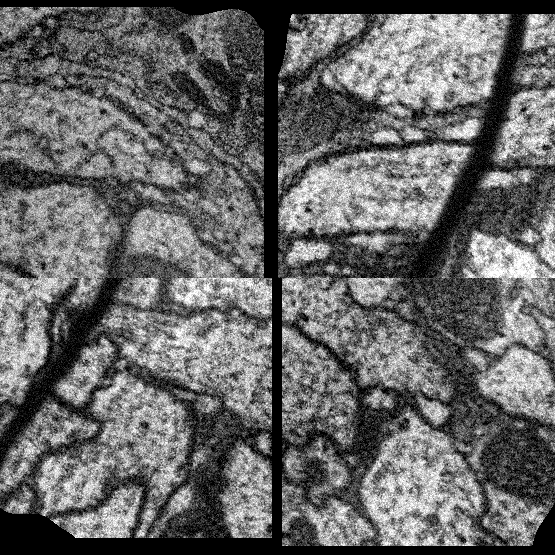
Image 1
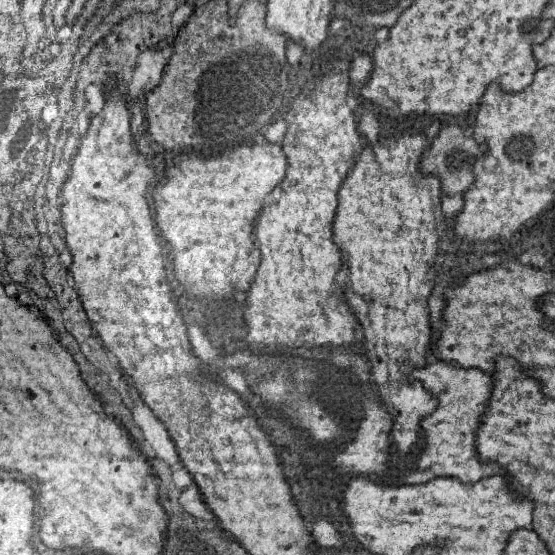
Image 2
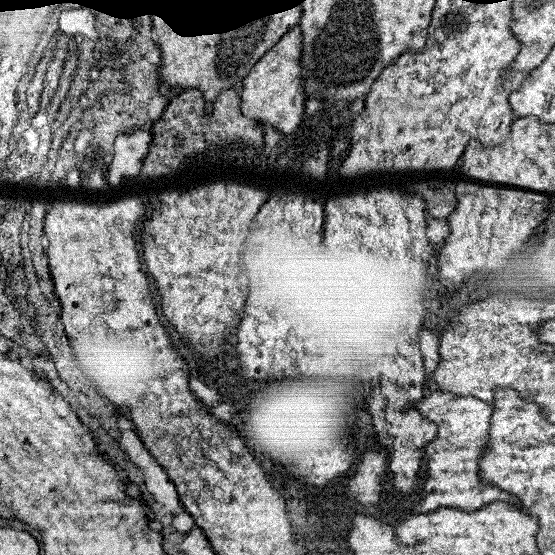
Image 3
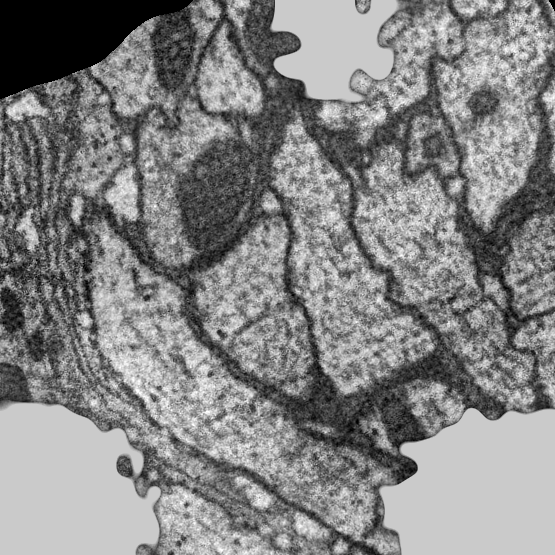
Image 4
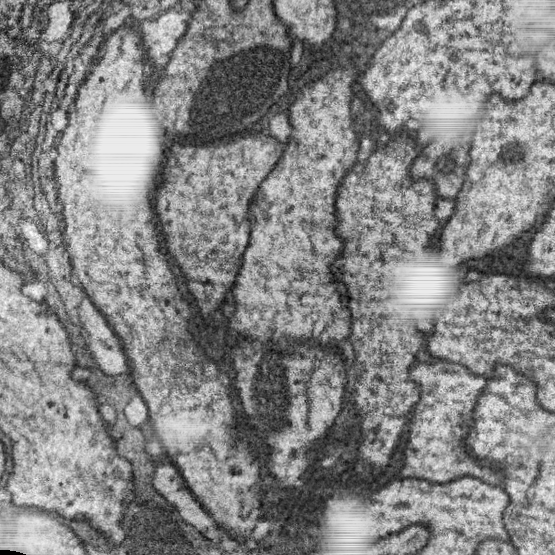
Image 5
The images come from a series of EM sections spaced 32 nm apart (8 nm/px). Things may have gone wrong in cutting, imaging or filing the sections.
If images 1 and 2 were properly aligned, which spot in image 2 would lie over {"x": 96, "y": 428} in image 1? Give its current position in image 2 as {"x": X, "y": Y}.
{"x": 498, "y": 358}

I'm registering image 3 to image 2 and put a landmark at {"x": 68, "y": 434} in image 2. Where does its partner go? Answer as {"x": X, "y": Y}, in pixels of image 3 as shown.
{"x": 67, "y": 482}

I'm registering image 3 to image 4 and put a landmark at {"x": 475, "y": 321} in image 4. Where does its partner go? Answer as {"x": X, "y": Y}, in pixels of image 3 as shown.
{"x": 399, "y": 369}

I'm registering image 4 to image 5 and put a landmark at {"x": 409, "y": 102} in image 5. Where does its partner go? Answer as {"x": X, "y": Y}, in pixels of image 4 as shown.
{"x": 368, "y": 115}

